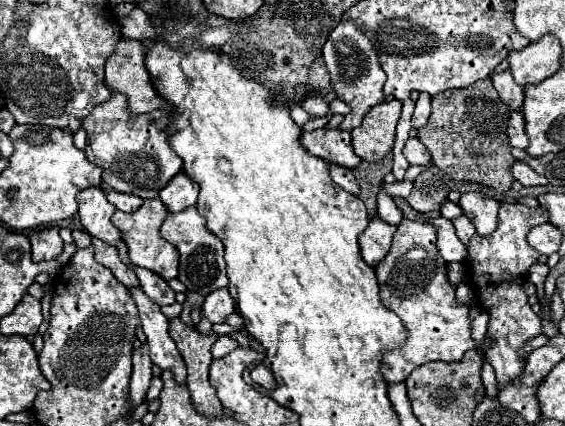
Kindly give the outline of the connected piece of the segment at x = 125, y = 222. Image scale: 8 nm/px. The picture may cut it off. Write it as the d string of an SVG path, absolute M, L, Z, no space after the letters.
M155 198L155 200L145 200L139 210L129 212L129 214L117 210L111 220L123 234L123 240L125 240L125 244L129 248L131 262L135 266L141 266L141 268L147 268L151 272L157 272L165 280L171 280L171 278L177 278L179 252L177 252L177 248L173 244L169 244L161 236L161 224L165 222L165 216L167 216L167 210L165 210L163 202L159 198Z

